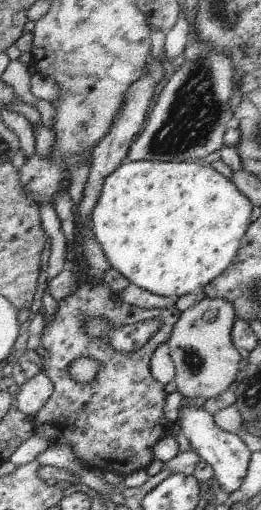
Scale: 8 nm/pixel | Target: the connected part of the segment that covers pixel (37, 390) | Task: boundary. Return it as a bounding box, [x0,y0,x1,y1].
[16,372,54,418]

